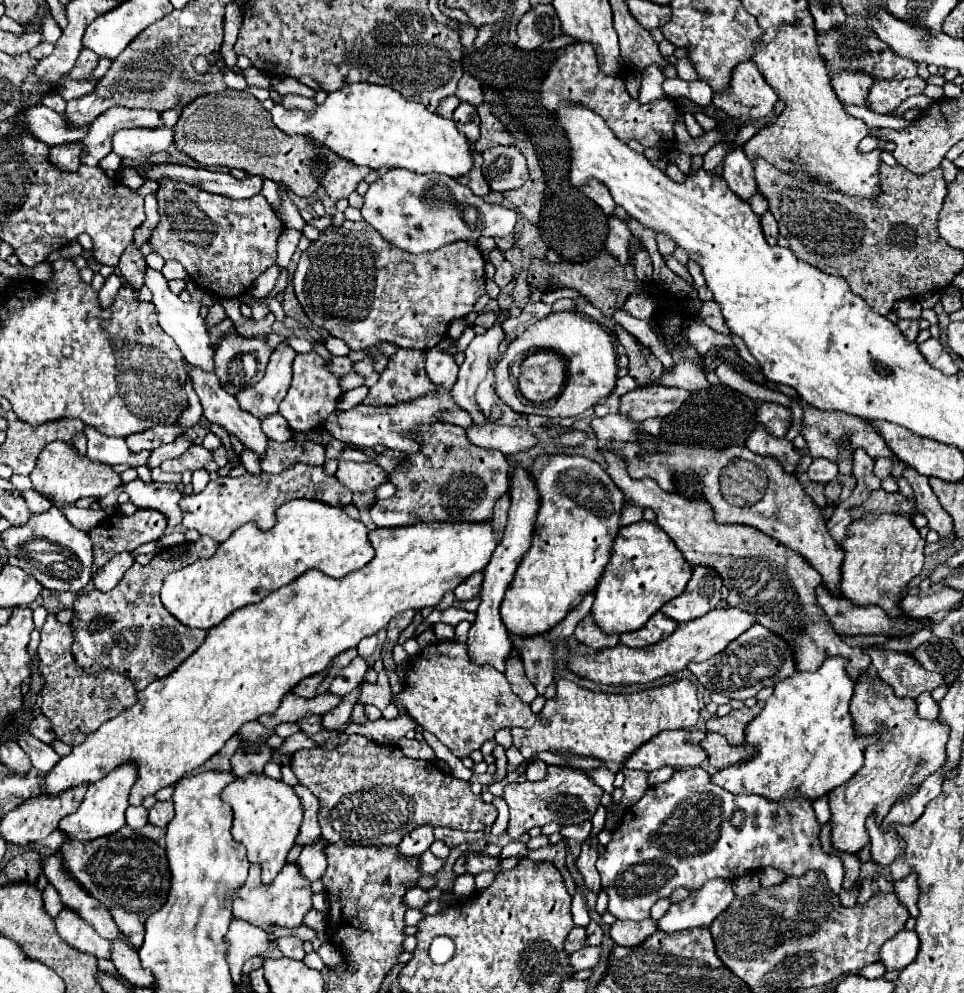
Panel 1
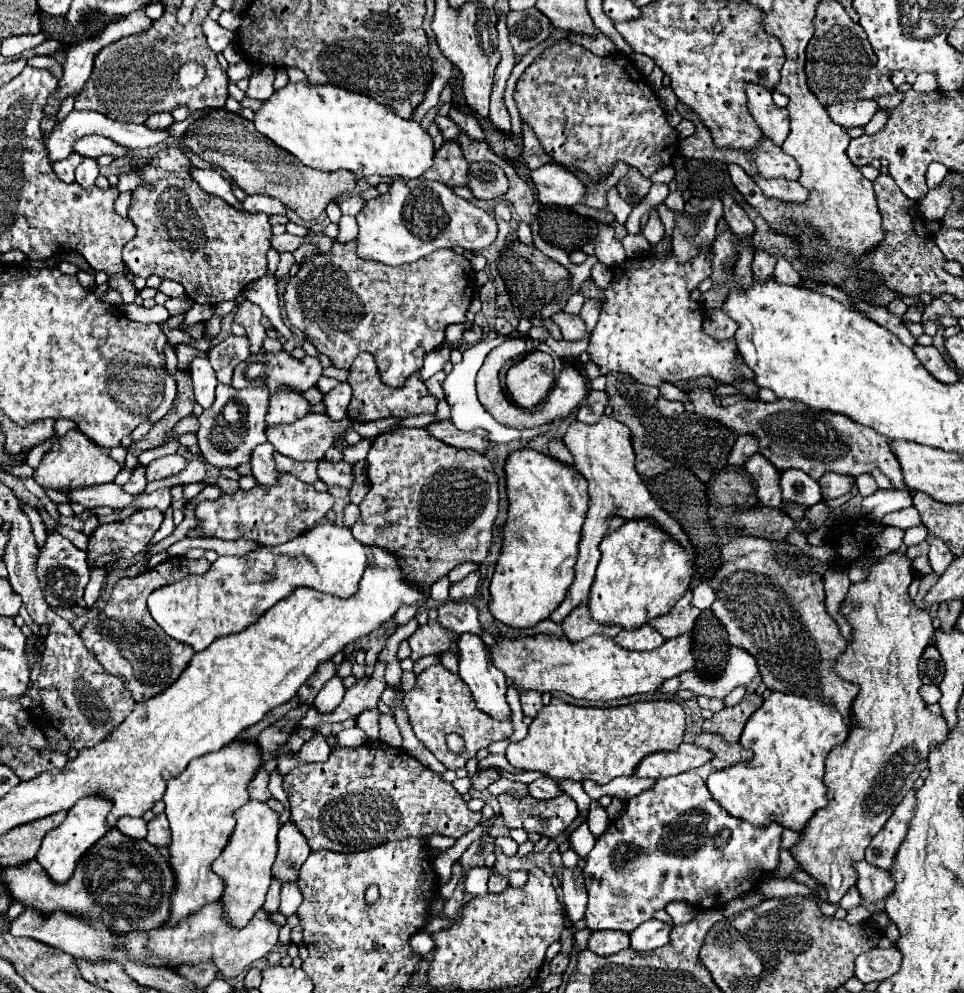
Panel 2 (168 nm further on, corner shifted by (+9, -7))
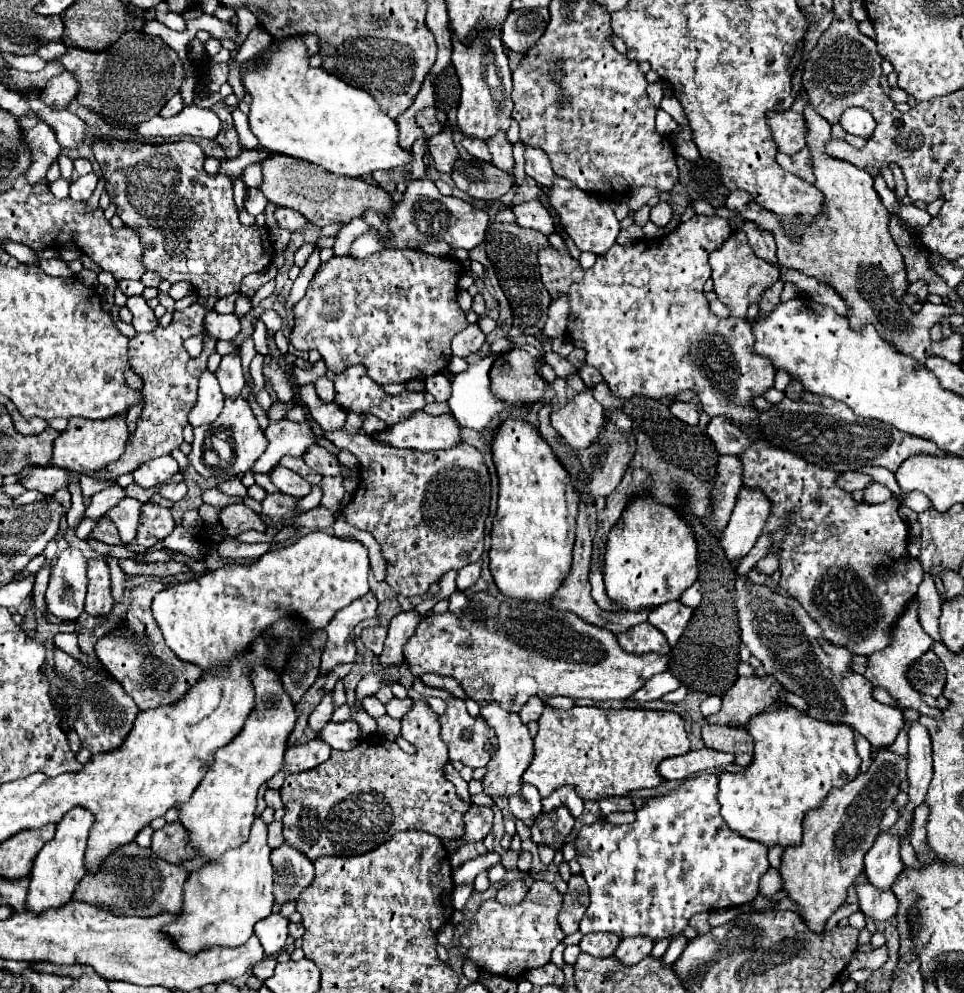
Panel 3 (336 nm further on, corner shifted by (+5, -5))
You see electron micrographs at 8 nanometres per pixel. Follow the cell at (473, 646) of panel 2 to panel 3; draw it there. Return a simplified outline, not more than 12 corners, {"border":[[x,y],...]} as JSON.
{"border":[[491,704],[481,718],[497,746],[483,790],[491,798],[521,792],[533,740],[519,714]]}

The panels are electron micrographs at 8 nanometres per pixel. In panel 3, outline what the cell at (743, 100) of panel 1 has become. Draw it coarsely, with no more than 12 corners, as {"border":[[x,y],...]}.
{"border":[[807,94],[783,114],[769,114],[773,138],[783,154],[807,146]]}

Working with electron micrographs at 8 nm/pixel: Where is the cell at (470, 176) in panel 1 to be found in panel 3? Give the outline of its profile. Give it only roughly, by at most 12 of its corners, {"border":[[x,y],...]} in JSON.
{"border":[[445,124],[427,140],[435,168],[445,174],[457,160],[453,128]]}

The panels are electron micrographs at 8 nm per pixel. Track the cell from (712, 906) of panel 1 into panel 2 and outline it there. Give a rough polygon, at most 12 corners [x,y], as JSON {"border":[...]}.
{"border":[[647,920],[631,932],[631,948],[643,952],[669,942],[671,926]]}

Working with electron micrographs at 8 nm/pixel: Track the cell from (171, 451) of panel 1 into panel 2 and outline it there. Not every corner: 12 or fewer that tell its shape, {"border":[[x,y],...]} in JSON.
{"border":[[137,466],[123,490],[141,494],[147,486],[147,466]]}

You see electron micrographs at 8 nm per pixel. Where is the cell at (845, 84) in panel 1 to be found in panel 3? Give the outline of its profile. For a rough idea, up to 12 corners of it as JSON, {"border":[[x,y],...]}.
{"border":[[847,108],[841,126],[847,134],[871,138],[875,120],[863,108]]}

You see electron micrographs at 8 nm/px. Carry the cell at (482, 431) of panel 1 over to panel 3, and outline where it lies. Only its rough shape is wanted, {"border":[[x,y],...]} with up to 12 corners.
{"border":[[419,410],[371,438],[393,448],[441,450],[459,442],[451,414]]}

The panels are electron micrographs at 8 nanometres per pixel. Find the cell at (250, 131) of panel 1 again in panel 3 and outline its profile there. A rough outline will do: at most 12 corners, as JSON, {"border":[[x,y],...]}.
{"border":[[273,154],[261,192],[315,226],[367,210],[387,216],[391,194]]}

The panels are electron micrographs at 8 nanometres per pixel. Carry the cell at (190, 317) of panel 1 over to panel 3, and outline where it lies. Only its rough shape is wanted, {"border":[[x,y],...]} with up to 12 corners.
{"border":[[209,370],[199,380],[189,412],[193,428],[213,424],[225,396]]}

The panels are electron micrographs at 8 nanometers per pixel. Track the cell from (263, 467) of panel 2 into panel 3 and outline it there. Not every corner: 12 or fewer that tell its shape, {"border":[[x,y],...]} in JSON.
{"border":[[277,466],[271,474],[273,484],[289,496],[303,498],[311,484]]}

